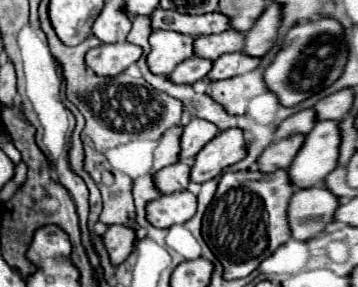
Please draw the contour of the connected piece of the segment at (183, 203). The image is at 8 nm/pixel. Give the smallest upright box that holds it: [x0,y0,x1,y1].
[146,190,198,228]

